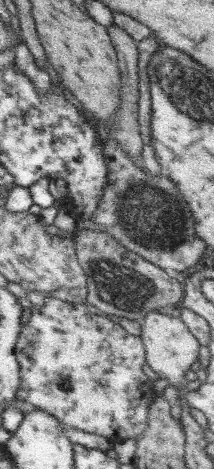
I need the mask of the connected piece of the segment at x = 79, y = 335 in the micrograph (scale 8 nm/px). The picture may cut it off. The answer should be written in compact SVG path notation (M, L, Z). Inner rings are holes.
M46 295L45 303L28 311L22 328L22 342L17 348L22 371L22 386L18 397L31 407L47 410L68 427L104 437L135 439L147 431L150 406L158 397L153 382L143 372L146 345L140 335L127 332L122 324L97 312L87 303L75 299L59 300Z

